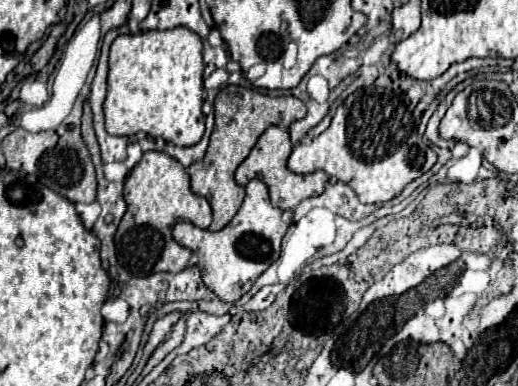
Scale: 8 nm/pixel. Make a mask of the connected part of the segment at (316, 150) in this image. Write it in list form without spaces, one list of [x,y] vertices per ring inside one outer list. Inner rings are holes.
[[[375,87],[357,89],[337,107],[329,129],[308,143],[303,138],[293,147],[287,165],[293,173],[301,175],[323,169],[329,177],[335,175],[347,183],[359,201],[381,205],[397,197],[437,161],[437,153],[423,143],[417,131],[419,121],[421,111],[407,95]]]

